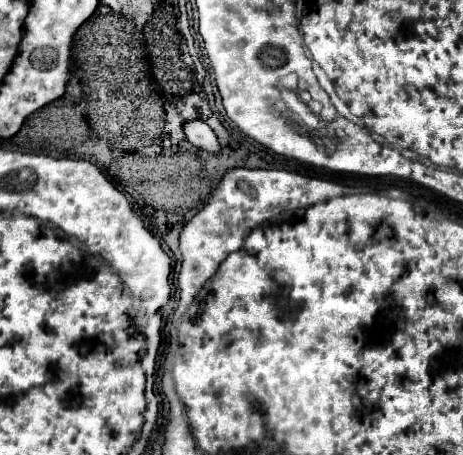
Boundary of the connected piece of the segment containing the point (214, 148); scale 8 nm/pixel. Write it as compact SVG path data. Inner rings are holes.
M192 120L184 126L184 132L186 132L186 138L188 142L192 142L196 148L200 150L206 150L210 154L220 154L220 144L218 144L218 138L216 134L212 132L212 128L202 122L202 120Z

